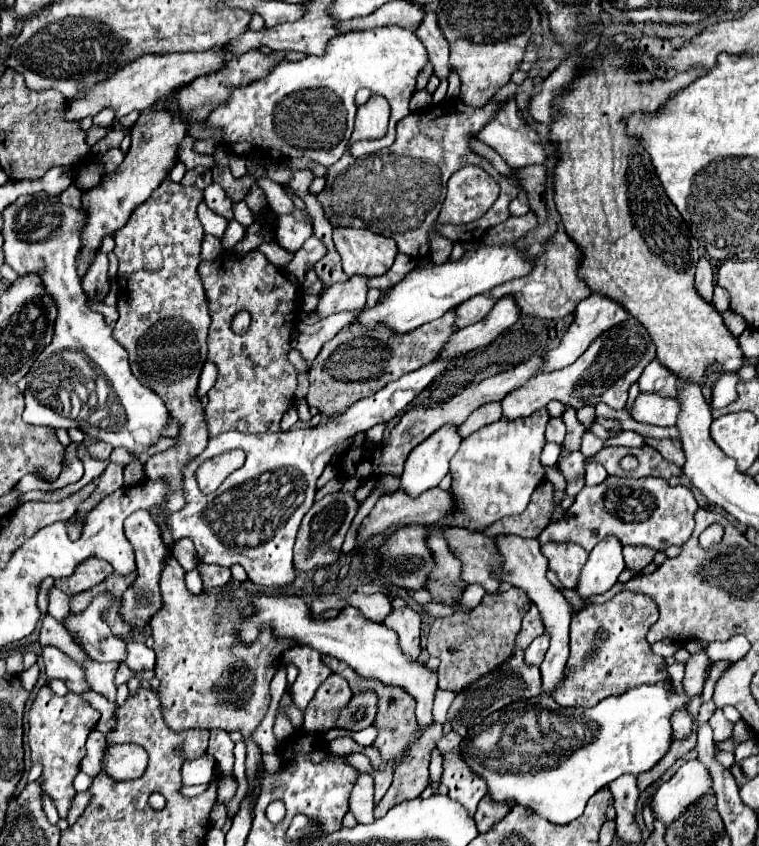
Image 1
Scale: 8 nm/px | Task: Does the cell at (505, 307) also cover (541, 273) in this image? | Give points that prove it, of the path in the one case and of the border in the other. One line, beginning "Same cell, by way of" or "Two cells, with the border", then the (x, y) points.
Two cells, with the border (496, 300), (501, 299), (501, 297), (505, 297), (505, 295), (513, 296), (514, 300), (517, 302), (518, 308), (521, 309), (523, 315)

